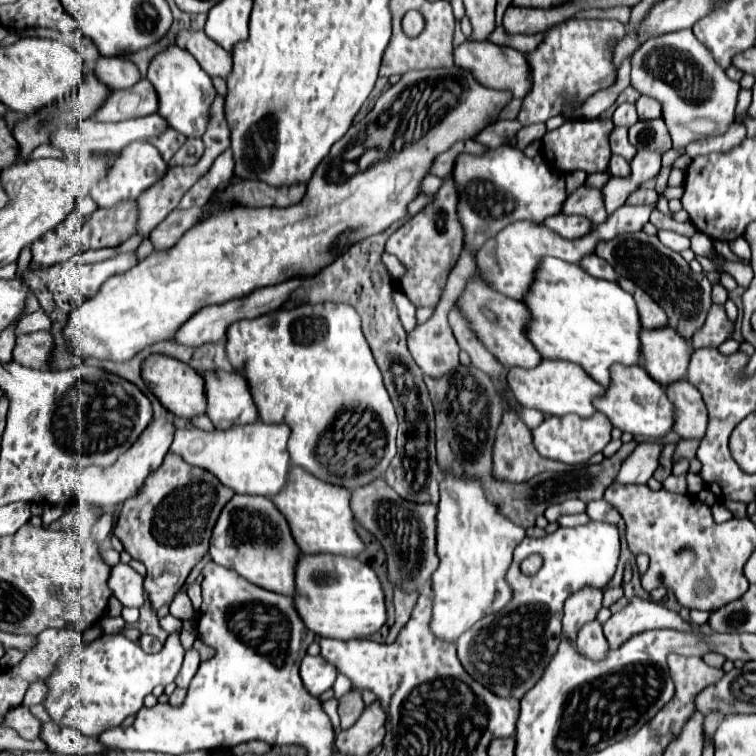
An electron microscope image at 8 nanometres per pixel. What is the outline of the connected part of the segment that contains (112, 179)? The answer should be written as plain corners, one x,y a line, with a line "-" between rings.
135,141
113,155
107,175
91,187
91,197
99,207
111,207
123,199
137,199
147,187
157,183
167,171
167,163
161,159
159,151
147,141

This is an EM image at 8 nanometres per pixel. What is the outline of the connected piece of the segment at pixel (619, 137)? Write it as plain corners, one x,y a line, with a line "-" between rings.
615,127
613,129
613,133
611,133
611,151
615,155
625,157
627,161
631,161
635,157
635,147
627,139
627,127

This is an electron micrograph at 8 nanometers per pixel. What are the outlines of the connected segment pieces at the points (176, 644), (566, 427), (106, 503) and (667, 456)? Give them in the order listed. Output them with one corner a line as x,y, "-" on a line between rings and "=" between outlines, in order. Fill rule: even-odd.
173,632
169,635
169,639
165,641
163,649
157,655
149,655
145,653
137,643
129,641
123,635
103,635
99,639
95,639
93,643
89,643
89,653
85,649
87,645
79,645
73,647
67,655
63,655
53,671
51,677
47,677
47,685
49,685
49,695
45,699
45,707
47,713
51,715
51,719
57,725
63,727
75,727
79,731
83,731
85,735
101,735
103,731
121,725
127,717
137,715
139,709
143,707
143,699
157,687
157,685
169,685
175,681
181,663
183,663
183,653
185,649
181,647
180,633
=
593,413
591,417
563,415
563,417
545,417
545,421
533,429
535,447
543,457
563,461
569,465
585,463
595,453
601,453
603,447
611,441
611,423
603,413
=
153,419
147,425
147,431
143,431
143,435
131,445
131,449
125,451
117,459
115,467
107,467
107,469
85,467
85,469
81,469
79,499
85,501
85,503
101,505
105,509
121,505
125,499
135,495
135,489
139,489
143,485
143,479
163,463
163,457
167,455
169,445
173,441
173,435
175,435
175,425
173,423
169,423
167,419
=
667,444
665,445
665,449
663,449
663,453
661,453
659,467
657,467
655,475
653,475
653,477
655,477
657,481
661,481
661,483
671,475
671,457
673,457
675,447
676,444

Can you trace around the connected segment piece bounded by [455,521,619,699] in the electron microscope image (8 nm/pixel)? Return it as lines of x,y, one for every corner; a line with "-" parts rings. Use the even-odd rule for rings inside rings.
591,521
585,527
559,527
555,533
543,537
543,539
531,539
525,537
523,543
515,549
515,557
509,565
509,571
505,575
505,581
509,583
513,597
511,601
501,609
501,613
491,613
485,615
465,631
457,639
457,657
465,671
483,687
493,691
497,697
515,697
523,699
523,695
541,679
543,671
547,669
549,661
553,659
557,645
561,641
561,617
563,617
563,603
567,597
573,593
581,591
583,587
595,587
595,589
605,589
607,583
611,581
619,561
619,531
615,525
601,523
601,521
-
531,553
543,555
543,567
539,569
537,575
525,577
519,569
521,561
529,557

